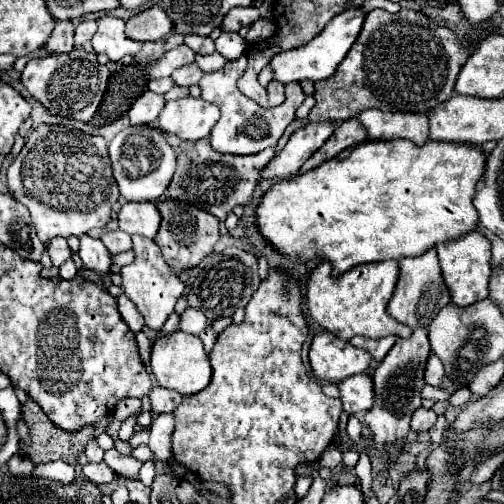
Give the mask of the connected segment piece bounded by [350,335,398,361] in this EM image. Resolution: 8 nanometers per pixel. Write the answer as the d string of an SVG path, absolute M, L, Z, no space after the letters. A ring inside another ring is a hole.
M388 335L388 337L380 337L380 339L368 339L368 337L352 337L350 343L366 349L376 361L382 361L386 357L386 353L392 349L392 345L396 343L396 335Z

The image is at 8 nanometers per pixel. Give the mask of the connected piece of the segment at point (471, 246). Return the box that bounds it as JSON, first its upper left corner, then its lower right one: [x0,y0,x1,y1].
[436,231,490,307]

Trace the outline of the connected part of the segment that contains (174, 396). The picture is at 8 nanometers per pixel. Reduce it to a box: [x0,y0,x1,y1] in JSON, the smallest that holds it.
[150,387,182,413]

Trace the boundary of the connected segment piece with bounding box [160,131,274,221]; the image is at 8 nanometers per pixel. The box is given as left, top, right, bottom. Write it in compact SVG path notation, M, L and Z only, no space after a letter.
M160 131L172 149L176 151L176 173L172 177L172 183L166 191L166 199L190 203L194 207L200 207L220 221L228 217L228 213L236 205L248 205L252 201L254 189L258 185L258 175L262 167L270 163L274 157L274 147L268 147L266 151L260 151L260 155L248 155L248 157L236 157L220 151L212 151L212 145L208 139L202 141L182 141L176 135L168 135Z

